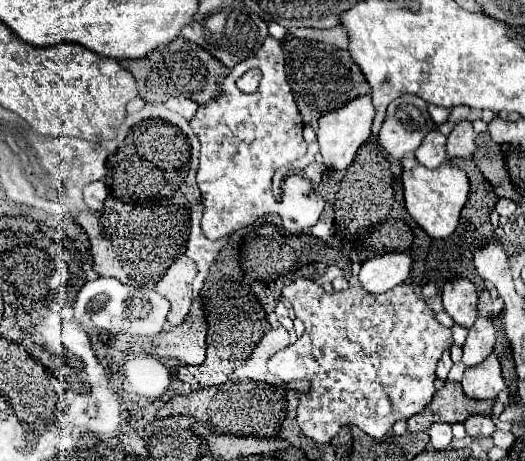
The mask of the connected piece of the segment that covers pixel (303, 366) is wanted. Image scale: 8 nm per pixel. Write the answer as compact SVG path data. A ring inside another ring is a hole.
M296 279L294 283L290 283L290 285L286 285L286 287L282 289L282 295L284 295L286 299L290 299L290 303L292 303L292 307L294 307L294 311L296 311L296 317L304 323L306 329L304 329L302 337L298 337L294 343L291 344L290 342L288 347L280 347L278 353L272 353L272 359L270 359L270 363L268 363L268 369L270 369L274 375L280 375L282 379L294 379L294 381L302 381L302 387L306 385L306 391L304 391L304 393L302 393L304 395L300 397L300 403L298 403L296 412L296 421L306 437L314 439L316 443L328 443L328 441L338 433L338 427L342 427L342 425L356 425L358 429L362 429L362 431L368 433L370 437L382 439L382 437L392 429L392 425L394 425L396 421L408 419L408 417L420 413L420 411L432 401L432 397L434 397L434 393L436 393L436 387L434 387L434 381L436 381L436 373L434 373L434 371L436 371L436 363L438 363L442 351L450 349L450 345L452 345L452 333L450 333L450 329L446 329L444 325L440 325L440 323L434 319L432 309L426 307L426 303L424 303L422 297L414 291L412 285L398 285L398 287L394 287L394 289L386 291L386 293L382 293L382 295L366 293L366 291L360 289L360 287L350 287L350 289L346 289L346 291L326 293L320 285L316 285L316 283L310 281L310 279Z

